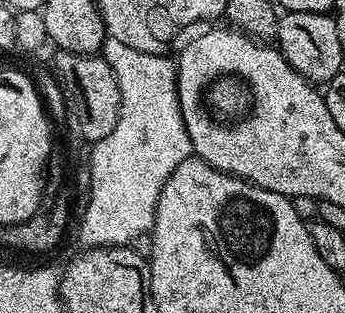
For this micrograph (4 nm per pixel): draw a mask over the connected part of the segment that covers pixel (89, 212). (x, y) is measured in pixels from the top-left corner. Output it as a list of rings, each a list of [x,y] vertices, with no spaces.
[[[105,36],[102,56],[120,84],[120,114],[114,131],[91,146],[92,166],[88,173],[92,178],[88,181],[88,206],[80,221],[80,241],[84,247],[131,246],[135,237],[151,230],[162,187],[172,172],[193,156],[192,144],[176,94],[176,66],[171,56],[134,51],[134,47],[126,47],[126,43],[118,43],[110,36]]]

